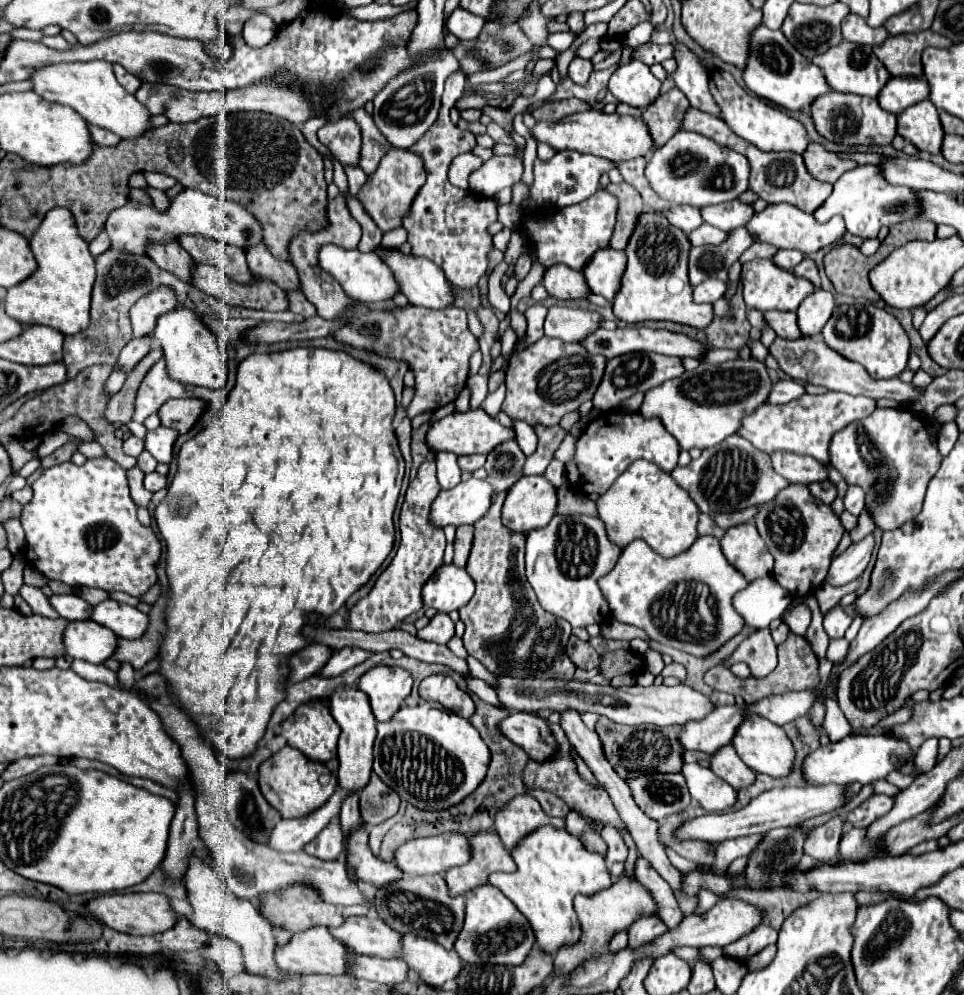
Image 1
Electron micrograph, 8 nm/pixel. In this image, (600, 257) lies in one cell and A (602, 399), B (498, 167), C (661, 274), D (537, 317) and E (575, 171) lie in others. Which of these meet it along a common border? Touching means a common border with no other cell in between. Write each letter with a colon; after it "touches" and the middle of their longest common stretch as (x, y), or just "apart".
A: apart
B: apart
C: touches (621, 276)
D: apart
E: apart

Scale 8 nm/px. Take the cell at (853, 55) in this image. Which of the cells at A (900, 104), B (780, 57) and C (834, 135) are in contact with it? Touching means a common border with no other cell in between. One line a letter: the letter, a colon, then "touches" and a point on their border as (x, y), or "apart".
A: touches (883, 87)
B: touches (822, 73)
C: touches (853, 93)

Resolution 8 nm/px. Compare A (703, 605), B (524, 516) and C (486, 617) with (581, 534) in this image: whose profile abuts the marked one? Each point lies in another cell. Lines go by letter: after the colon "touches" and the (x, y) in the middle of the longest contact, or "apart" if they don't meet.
A: touches (600, 586)
B: touches (542, 526)
C: touches (535, 591)

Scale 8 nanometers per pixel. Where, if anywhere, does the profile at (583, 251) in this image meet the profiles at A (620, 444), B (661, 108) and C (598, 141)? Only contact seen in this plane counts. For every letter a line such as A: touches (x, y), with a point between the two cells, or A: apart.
A: apart
B: apart
C: apart

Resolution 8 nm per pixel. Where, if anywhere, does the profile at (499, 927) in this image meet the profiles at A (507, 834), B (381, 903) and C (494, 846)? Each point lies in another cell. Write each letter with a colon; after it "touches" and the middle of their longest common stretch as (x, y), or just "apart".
A: apart
B: touches (462, 924)
C: touches (475, 888)

